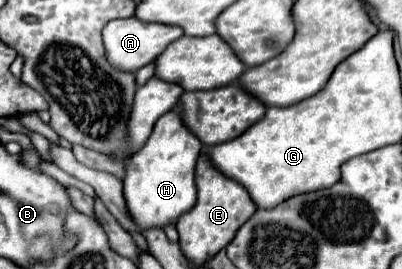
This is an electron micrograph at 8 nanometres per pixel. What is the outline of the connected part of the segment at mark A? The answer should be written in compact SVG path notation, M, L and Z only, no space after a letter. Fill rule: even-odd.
M135 17L129 19L113 19L103 27L103 47L105 57L109 65L117 71L137 71L143 65L149 65L159 53L165 51L169 43L179 39L183 31L173 25L161 25L161 23L143 23Z

